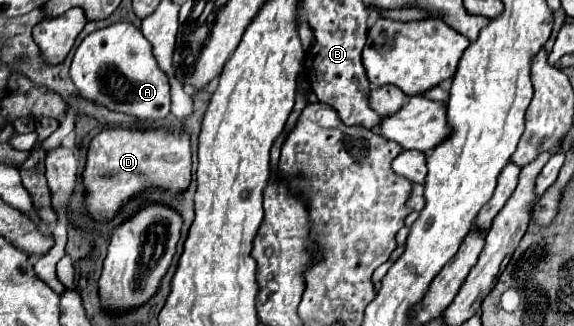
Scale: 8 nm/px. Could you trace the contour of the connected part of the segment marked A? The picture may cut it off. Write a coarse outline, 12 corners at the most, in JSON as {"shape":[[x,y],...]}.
{"shape":[[132,23],[90,33],[82,97],[142,119],[170,113],[168,79]]}

